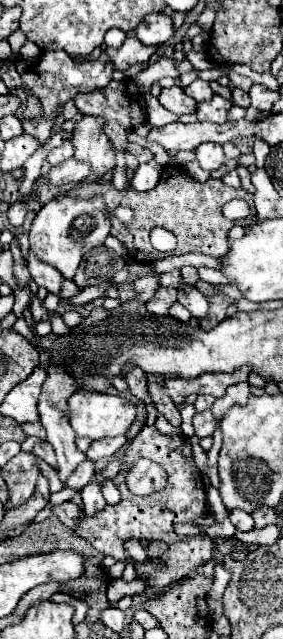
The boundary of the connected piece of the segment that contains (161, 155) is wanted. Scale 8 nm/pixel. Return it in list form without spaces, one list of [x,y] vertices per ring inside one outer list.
[[[131,131],[127,133],[127,139],[129,139],[129,141],[141,144],[142,147],[149,149],[152,152],[154,160],[157,161],[157,163],[163,166],[168,163],[170,155],[167,153],[167,151],[165,151],[165,149],[163,149],[163,147],[157,145],[157,143],[153,143],[152,141],[147,140],[147,138],[145,137],[131,133]]]

